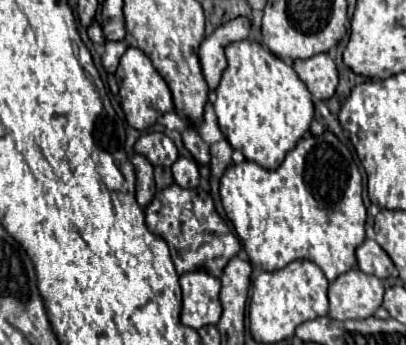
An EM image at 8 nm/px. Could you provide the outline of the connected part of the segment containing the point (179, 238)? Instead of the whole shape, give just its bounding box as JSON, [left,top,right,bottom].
[145,184,239,278]

